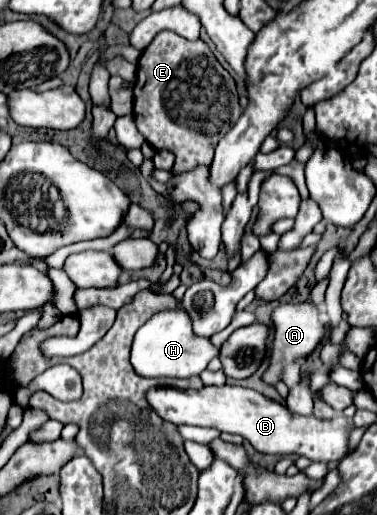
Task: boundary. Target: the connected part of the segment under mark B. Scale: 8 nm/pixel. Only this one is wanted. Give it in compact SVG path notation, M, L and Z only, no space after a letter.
M203 386L201 390L179 390L179 388L149 388L147 402L157 416L175 426L189 424L201 428L217 428L219 432L241 434L255 450L263 454L295 454L309 460L341 460L347 454L347 440L353 430L345 416L333 420L315 420L315 416L293 416L287 406L281 406L263 394L239 388L239 386Z

